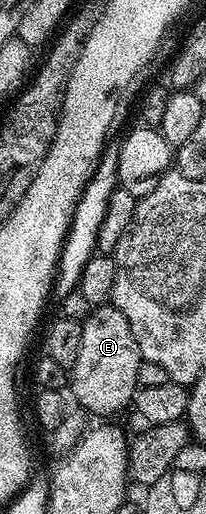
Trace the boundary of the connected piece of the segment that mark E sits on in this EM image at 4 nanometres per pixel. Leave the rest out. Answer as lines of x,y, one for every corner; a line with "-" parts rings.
106,303
96,306
81,326
83,343
79,346
79,359
75,359
75,367
71,370
73,401
90,415
117,413
128,401
130,404
134,400
139,388
137,376
143,358
135,335
131,335
131,323
127,323
123,311

